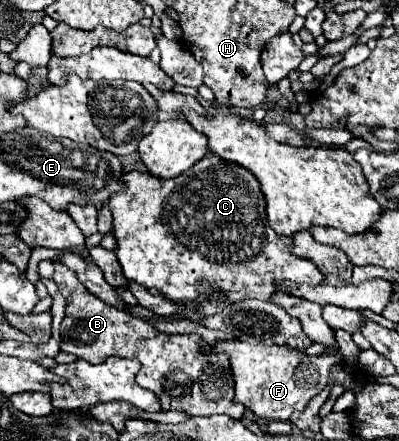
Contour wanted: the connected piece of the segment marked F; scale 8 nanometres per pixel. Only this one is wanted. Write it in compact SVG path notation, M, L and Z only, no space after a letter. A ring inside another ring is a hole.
M220 341L212 347L214 353L226 353L234 375L236 401L254 411L258 417L290 421L294 411L304 411L312 397L326 385L332 363L344 363L342 355L304 355L300 349L288 345L250 345L246 341Z

